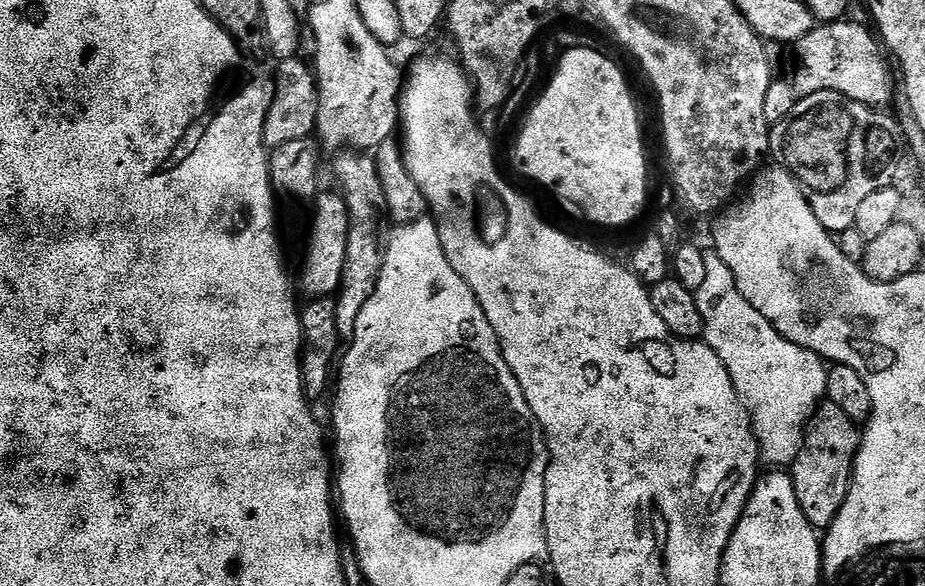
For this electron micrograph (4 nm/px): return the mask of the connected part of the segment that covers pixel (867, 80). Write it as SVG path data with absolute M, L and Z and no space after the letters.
M848 19L821 23L814 26L810 34L796 41L796 66L790 79L797 97L820 92L838 92L852 101L862 102L863 105L877 110L887 107L893 101L894 91L894 83L892 84L888 74L889 57L867 23L855 24Z

